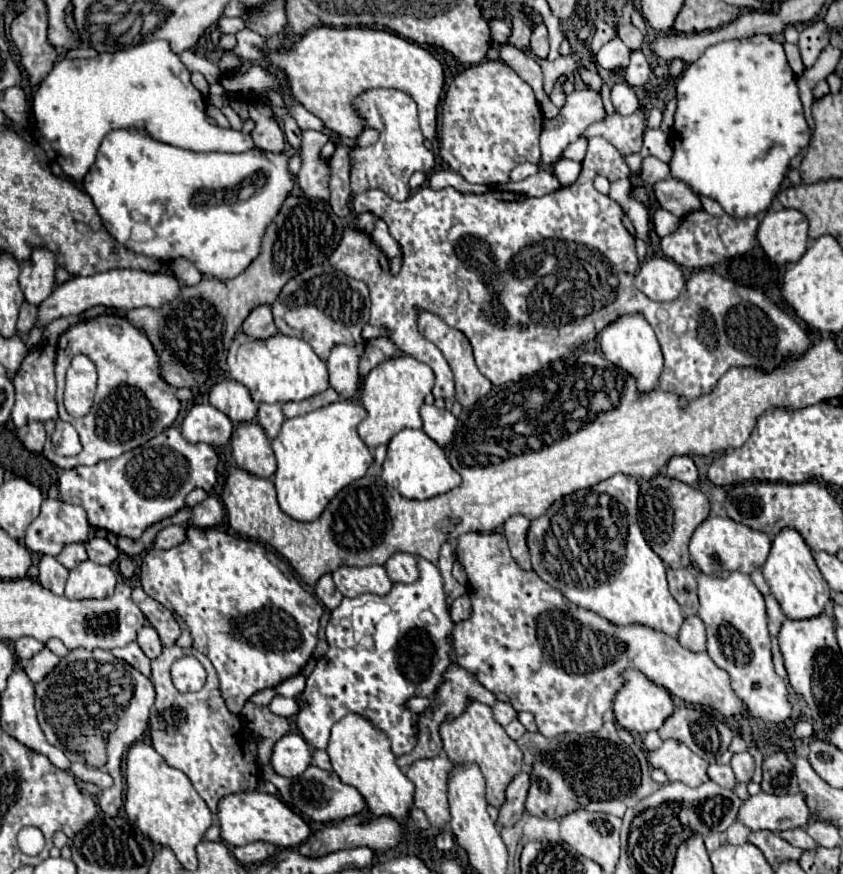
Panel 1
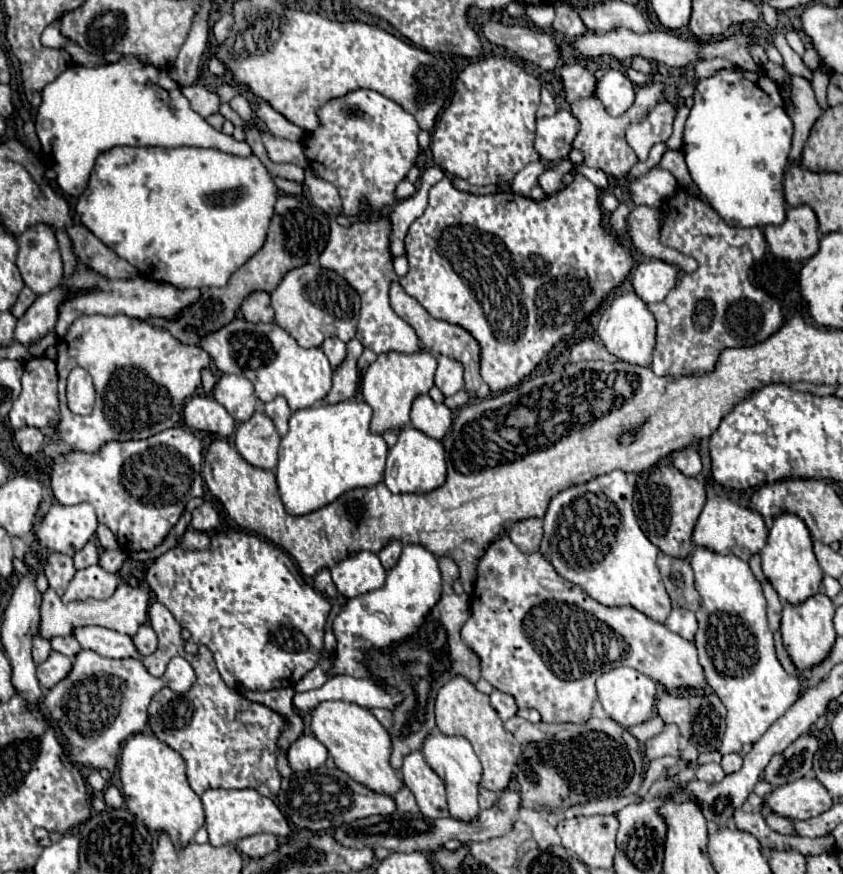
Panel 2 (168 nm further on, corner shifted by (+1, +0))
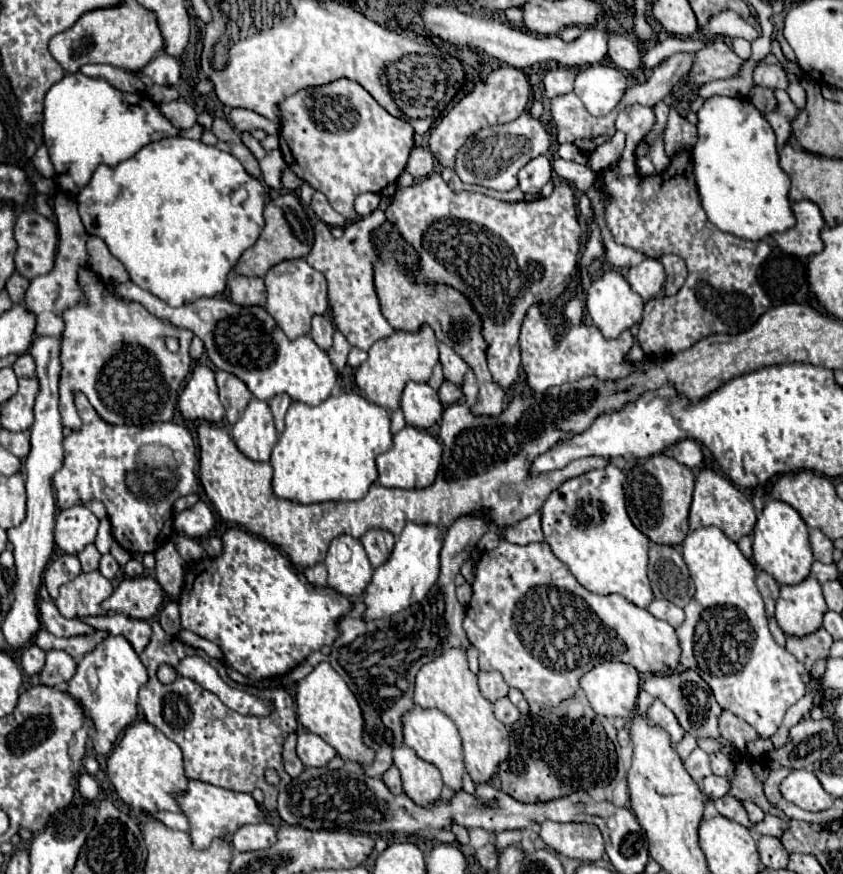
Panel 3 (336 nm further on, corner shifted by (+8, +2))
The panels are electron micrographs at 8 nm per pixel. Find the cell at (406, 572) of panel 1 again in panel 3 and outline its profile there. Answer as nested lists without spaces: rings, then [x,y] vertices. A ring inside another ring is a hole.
[[[369,529],[361,537],[361,545],[367,551],[371,567],[379,567],[389,559],[393,545],[395,545],[395,537],[385,529]]]

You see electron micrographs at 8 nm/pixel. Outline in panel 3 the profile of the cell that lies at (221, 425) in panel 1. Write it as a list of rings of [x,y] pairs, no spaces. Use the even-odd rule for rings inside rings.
[[[197,363],[193,373],[179,395],[179,411],[185,419],[205,419],[211,423],[221,423],[225,409],[217,395],[215,373],[209,365]]]

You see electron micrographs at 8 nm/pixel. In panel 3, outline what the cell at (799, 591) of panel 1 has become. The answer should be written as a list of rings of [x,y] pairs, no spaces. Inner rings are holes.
[[[771,499],[765,505],[753,529],[753,559],[759,569],[771,573],[779,583],[785,585],[801,583],[809,575],[813,563],[813,553],[809,547],[809,529],[801,515],[789,503]]]

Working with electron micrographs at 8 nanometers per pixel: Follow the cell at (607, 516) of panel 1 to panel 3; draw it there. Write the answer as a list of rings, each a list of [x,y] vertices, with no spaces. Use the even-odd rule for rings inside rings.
[[[613,463],[567,479],[547,497],[541,509],[543,533],[555,557],[569,567],[587,591],[617,593],[637,607],[647,607],[653,601],[647,579],[649,541],[627,515],[623,481],[625,475]]]

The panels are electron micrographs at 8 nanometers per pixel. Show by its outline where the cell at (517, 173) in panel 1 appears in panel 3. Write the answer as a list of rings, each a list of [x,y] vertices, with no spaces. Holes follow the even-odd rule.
[[[541,155],[541,157],[529,161],[519,171],[519,187],[523,193],[541,191],[543,183],[547,183],[547,179],[551,179],[551,163],[545,158],[545,155]]]

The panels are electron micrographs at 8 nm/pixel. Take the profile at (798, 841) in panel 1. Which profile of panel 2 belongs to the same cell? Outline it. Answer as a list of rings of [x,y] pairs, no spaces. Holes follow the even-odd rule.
[[[764,813],[764,819],[766,819],[768,827],[774,829],[776,833],[782,833],[782,835],[794,835],[792,821],[788,821],[786,817],[778,817],[778,815],[774,815],[774,813]]]

